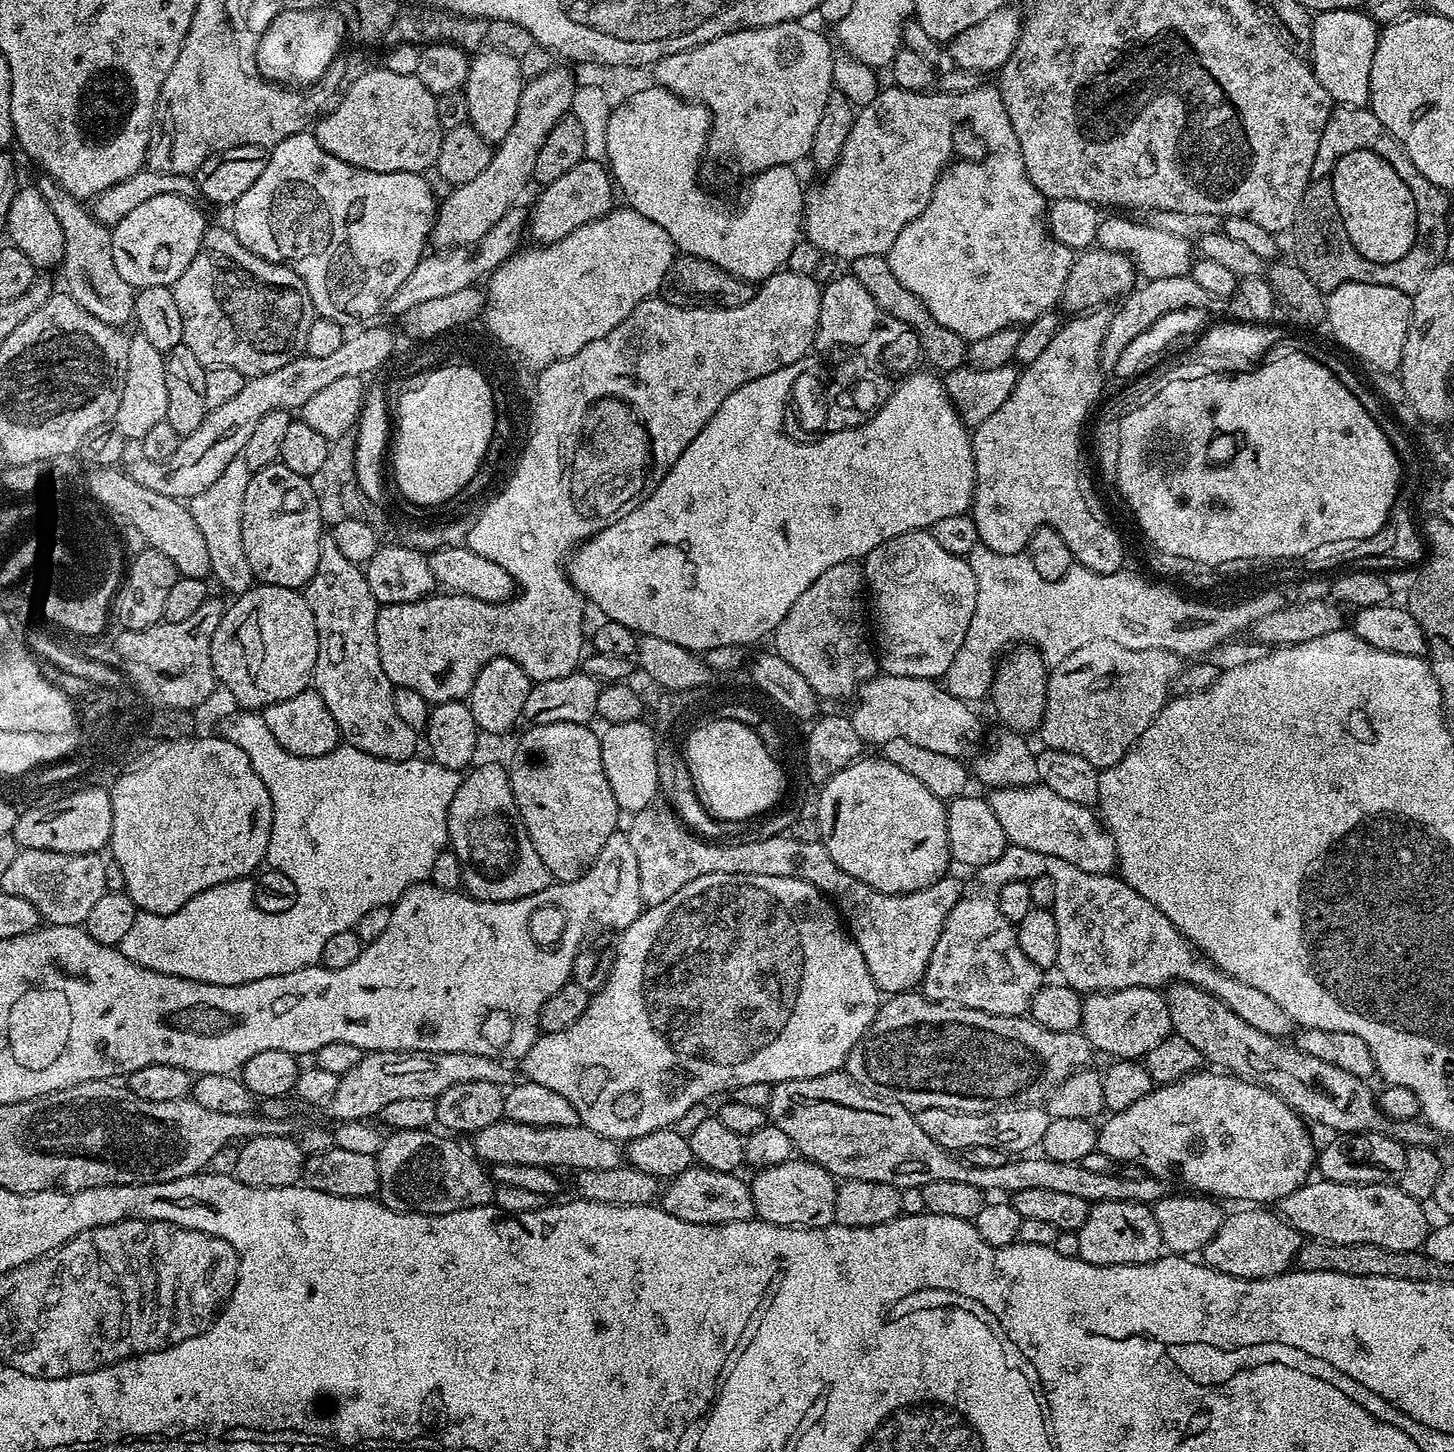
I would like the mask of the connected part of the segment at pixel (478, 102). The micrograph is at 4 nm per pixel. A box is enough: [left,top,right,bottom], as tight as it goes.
[462,47,526,146]

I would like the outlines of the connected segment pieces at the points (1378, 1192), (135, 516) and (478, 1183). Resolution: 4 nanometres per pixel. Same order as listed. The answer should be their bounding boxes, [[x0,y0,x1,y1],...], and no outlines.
[[1278,1178,1430,1252],[87,468,212,581],[375,1128,497,1216]]

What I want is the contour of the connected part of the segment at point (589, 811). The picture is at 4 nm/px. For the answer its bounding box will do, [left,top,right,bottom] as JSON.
[510,722,622,884]

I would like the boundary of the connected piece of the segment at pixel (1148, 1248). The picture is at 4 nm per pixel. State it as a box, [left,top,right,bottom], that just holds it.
[1076,1202,1165,1266]

